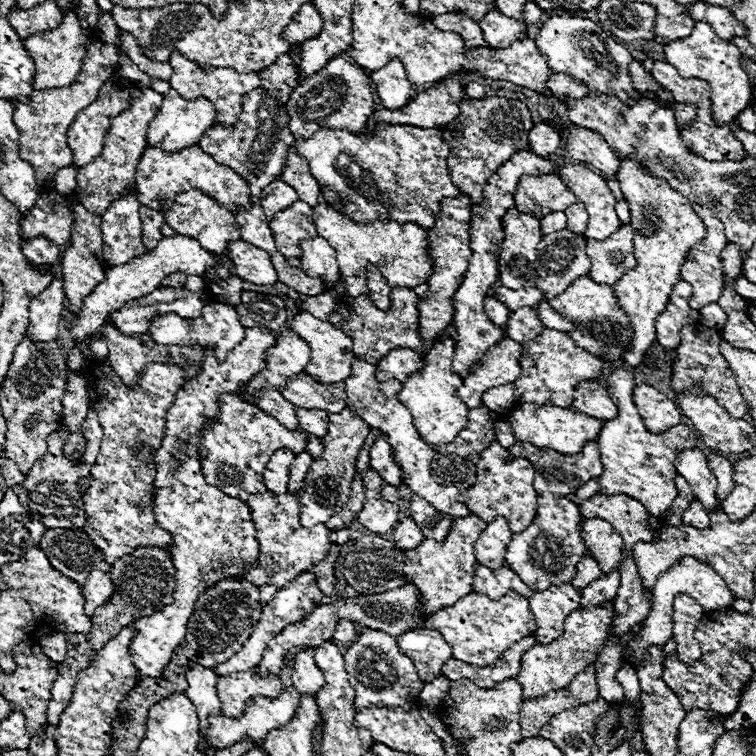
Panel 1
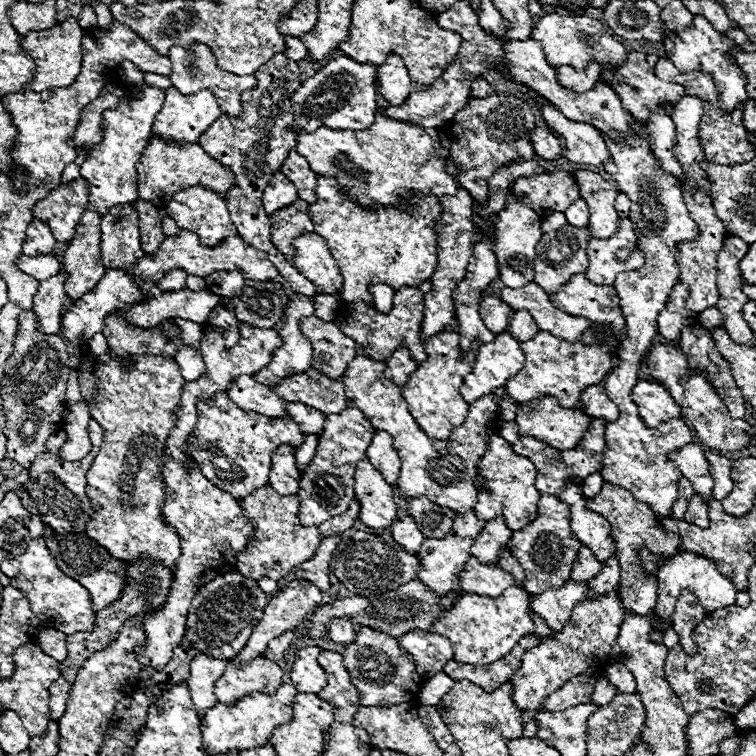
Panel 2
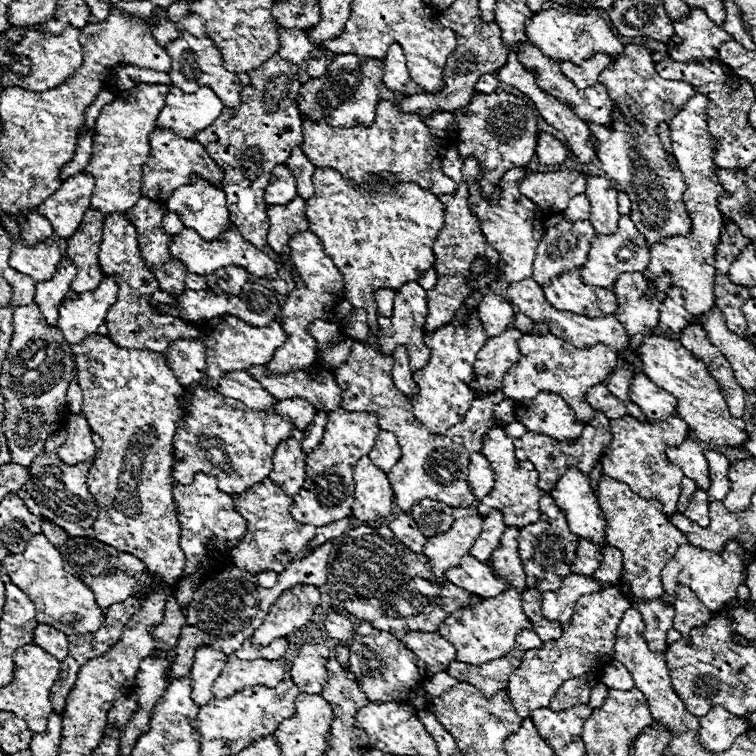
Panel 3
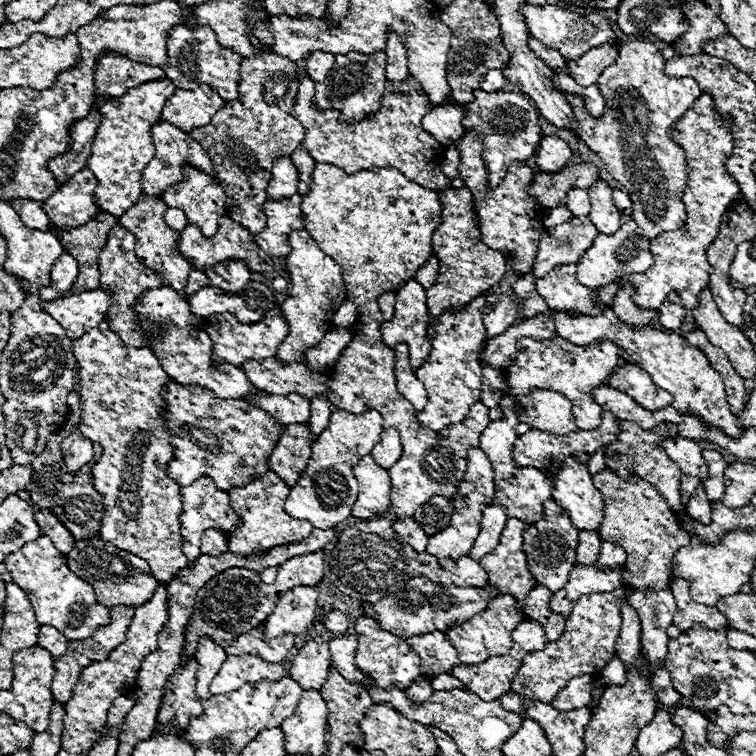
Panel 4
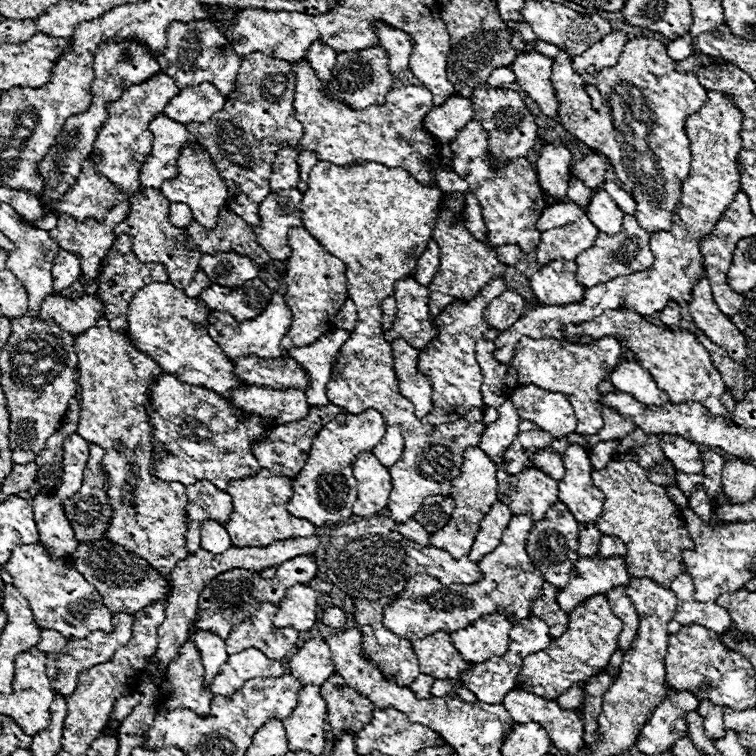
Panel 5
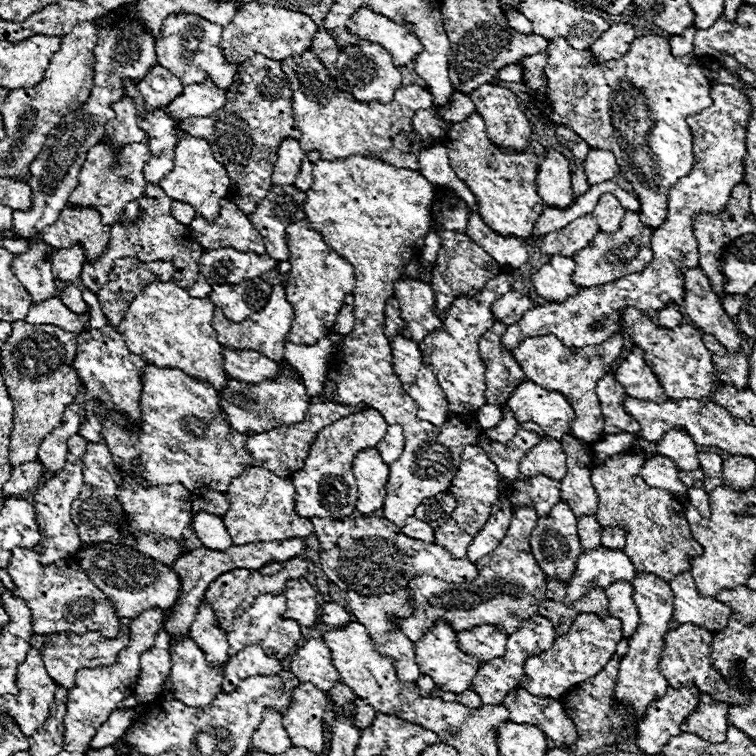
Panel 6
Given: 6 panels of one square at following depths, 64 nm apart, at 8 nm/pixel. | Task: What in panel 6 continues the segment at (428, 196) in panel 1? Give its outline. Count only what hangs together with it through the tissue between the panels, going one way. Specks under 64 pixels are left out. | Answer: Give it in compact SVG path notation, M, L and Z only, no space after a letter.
M312 48L304 50L304 54L296 54L296 58L286 58L282 62L282 70L294 92L292 112L302 130L302 138L298 142L304 146L304 150L318 150L324 160L342 160L354 154L364 154L396 168L418 170L418 154L422 148L416 144L412 146L410 154L404 154L402 150L394 148L392 138L400 132L412 134L412 118L416 110L434 106L430 92L414 84L398 88L396 98L388 104L358 102L350 92L336 86L336 80L328 74L324 64L320 64L320 58Z

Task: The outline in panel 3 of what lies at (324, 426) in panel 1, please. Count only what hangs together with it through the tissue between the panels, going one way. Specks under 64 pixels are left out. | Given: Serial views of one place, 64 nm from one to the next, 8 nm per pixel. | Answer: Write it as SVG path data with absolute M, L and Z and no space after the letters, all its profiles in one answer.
M288 398L288 400L276 400L274 412L282 418L288 418L300 430L306 430L314 420L316 408L302 398Z

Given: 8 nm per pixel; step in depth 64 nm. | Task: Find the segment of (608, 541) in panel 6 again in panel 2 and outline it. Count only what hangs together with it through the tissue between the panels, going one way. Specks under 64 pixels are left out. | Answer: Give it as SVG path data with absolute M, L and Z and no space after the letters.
M612 556L612 558L608 558L608 564L602 566L600 574L588 582L588 586L592 590L586 598L596 598L610 590L616 590L618 584L620 584L620 562L618 562L618 556Z

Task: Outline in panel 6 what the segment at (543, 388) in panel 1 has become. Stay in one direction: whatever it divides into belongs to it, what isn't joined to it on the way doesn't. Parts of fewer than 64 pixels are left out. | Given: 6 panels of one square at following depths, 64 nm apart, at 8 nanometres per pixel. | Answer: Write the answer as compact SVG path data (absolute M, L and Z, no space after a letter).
M614 334L610 340L596 344L596 346L584 346L584 348L566 348L556 336L534 336L522 340L516 348L512 348L512 356L520 364L526 380L546 388L562 392L570 406L576 412L576 418L570 422L570 434L574 438L580 438L584 442L596 444L604 436L604 414L600 408L600 400L596 396L596 384L598 380L608 372L614 370L618 364L618 356L622 350L622 334Z

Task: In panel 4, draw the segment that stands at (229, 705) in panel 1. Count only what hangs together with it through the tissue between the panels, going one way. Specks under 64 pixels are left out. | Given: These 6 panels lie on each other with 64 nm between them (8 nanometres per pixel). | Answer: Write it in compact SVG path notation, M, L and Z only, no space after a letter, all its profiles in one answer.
M228 656L224 666L220 668L220 674L212 680L210 692L216 694L228 694L238 690L246 682L260 682L260 680L270 680L276 682L282 676L286 676L282 664L266 662L260 656Z

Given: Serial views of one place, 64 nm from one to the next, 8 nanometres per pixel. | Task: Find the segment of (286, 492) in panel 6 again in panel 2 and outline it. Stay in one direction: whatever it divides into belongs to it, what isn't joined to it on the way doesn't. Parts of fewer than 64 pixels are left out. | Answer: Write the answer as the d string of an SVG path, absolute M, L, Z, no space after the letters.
M268 484L268 486L262 486L260 490L254 490L252 494L248 494L246 498L238 502L246 518L254 526L252 542L248 542L246 550L238 554L238 562L236 562L236 570L244 574L246 578L260 580L262 576L268 576L272 580L280 580L294 566L300 566L302 562L312 558L316 548L322 544L322 538L316 526L306 528L298 522L298 498L296 496L280 496Z

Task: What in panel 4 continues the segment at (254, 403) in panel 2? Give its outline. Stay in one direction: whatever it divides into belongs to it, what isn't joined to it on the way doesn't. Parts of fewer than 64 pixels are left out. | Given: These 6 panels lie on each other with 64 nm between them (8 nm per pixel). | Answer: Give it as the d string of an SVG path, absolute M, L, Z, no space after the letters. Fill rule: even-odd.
M160 286L146 290L140 294L140 302L132 306L138 314L138 324L142 334L150 342L150 350L160 358L160 364L164 366L166 374L176 380L178 384L198 384L208 390L212 390L218 398L244 398L250 392L256 392L256 388L248 382L244 372L236 366L212 364L212 340L208 334L204 334L204 322L202 318L194 316L190 310L190 304L184 294L172 290L170 286ZM160 324L166 324L166 330L160 338L156 338Z

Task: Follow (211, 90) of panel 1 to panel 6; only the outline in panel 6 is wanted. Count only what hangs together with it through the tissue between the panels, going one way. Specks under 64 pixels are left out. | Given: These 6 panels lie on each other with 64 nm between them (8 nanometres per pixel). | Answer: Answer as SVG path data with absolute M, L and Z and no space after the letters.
M170 14L164 20L164 26L160 28L160 32L162 32L162 38L156 40L158 64L168 68L174 76L178 76L184 86L204 82L208 74L210 80L214 80L216 86L220 86L222 90L230 88L236 76L236 66L226 64L226 60L220 58L222 54L218 50L218 42L222 38L222 26L212 24L196 14Z

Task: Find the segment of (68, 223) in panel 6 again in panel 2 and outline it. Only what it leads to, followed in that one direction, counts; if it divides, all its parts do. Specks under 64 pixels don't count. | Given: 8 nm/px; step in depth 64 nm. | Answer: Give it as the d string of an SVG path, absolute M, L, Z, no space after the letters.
M90 210L82 214L76 234L64 252L64 270L70 272L66 294L74 300L96 288L104 278L106 268L100 262L100 214L92 214Z

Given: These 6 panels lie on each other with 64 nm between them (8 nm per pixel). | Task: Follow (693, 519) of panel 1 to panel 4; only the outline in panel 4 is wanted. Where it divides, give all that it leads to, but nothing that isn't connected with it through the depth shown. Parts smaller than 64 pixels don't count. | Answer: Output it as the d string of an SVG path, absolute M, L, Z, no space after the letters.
M702 486L696 488L696 492L692 494L692 498L686 504L686 512L700 524L708 524L710 522L710 514L712 514L712 502L706 498L706 492Z

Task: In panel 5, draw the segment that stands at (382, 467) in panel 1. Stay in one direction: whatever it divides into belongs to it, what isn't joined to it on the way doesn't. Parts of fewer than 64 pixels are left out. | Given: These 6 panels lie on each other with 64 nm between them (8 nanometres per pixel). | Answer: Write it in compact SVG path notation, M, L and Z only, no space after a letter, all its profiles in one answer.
M388 426L380 446L376 446L376 450L372 450L372 452L388 468L392 464L396 464L402 458L402 452L404 452L404 438L402 438L402 432L400 432L400 426Z

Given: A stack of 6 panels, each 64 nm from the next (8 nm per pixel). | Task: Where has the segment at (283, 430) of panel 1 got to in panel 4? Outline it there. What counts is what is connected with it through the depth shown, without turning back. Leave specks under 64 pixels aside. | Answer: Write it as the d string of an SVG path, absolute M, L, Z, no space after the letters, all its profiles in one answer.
M168 382L162 394L166 402L166 426L168 432L172 434L172 448L174 448L174 458L170 460L166 474L180 486L190 486L196 478L208 476L220 486L220 490L228 492L232 486L244 486L258 476L262 476L268 470L266 458L270 456L276 440L282 434L282 424L278 424L270 414L264 410L256 410L244 400L222 400L212 394L212 390L202 388L202 386L182 386L178 382Z

